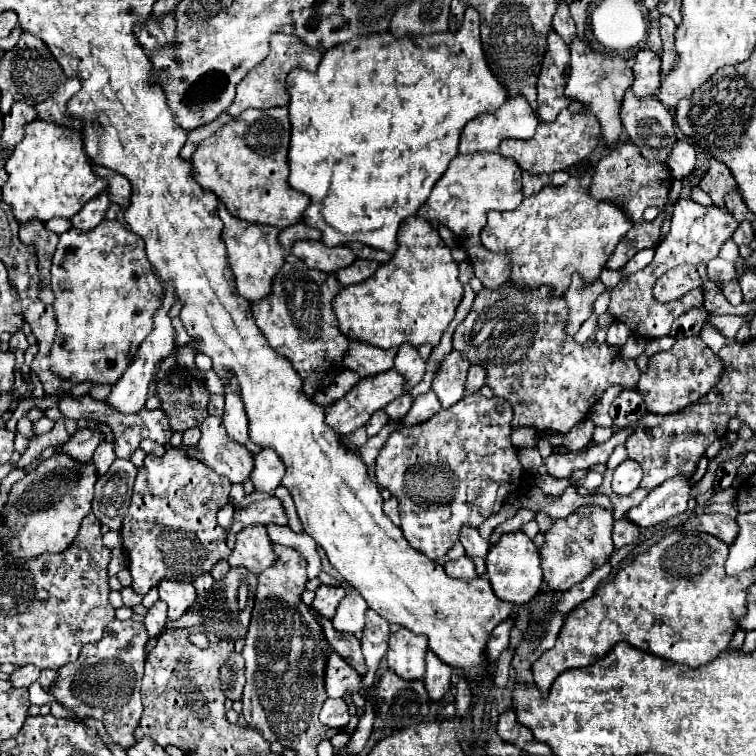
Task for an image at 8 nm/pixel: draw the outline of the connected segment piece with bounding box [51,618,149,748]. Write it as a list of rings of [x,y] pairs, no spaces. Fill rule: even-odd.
[[[113,620],[105,628],[105,634],[99,642],[83,646],[77,662],[63,666],[59,670],[57,682],[51,694],[63,706],[71,708],[77,714],[77,720],[85,716],[97,718],[105,724],[109,736],[123,748],[133,746],[135,728],[139,724],[143,704],[141,704],[141,678],[143,678],[143,662],[145,662],[145,642],[149,634],[143,622],[133,620]]]

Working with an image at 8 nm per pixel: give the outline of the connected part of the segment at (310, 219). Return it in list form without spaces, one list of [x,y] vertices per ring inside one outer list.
[[[469,6],[465,10],[463,24],[457,32],[443,32],[443,34],[431,34],[431,36],[409,34],[403,38],[397,38],[391,32],[379,32],[379,34],[357,36],[349,42],[333,46],[323,52],[317,72],[309,72],[305,68],[293,68],[287,76],[287,92],[291,96],[291,102],[289,102],[289,118],[291,118],[291,146],[289,146],[291,176],[289,176],[289,184],[295,190],[299,190],[311,198],[311,204],[307,206],[303,220],[309,226],[319,228],[323,232],[321,240],[327,242],[327,246],[337,246],[337,244],[345,244],[345,242],[361,242],[361,244],[367,244],[371,248],[385,250],[385,252],[393,252],[397,248],[395,236],[397,236],[397,228],[399,228],[401,220],[417,214],[419,206],[429,198],[435,182],[443,176],[449,162],[457,156],[459,136],[461,136],[463,126],[483,112],[495,112],[507,100],[505,86],[495,78],[495,74],[491,72],[491,68],[483,56],[481,38],[479,38],[479,12],[473,6]]]

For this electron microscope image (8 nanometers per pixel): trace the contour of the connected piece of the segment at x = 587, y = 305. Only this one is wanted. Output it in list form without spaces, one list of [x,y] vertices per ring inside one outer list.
[[[573,274],[571,286],[565,292],[565,300],[569,304],[569,324],[567,324],[567,334],[575,336],[575,332],[579,330],[579,326],[591,316],[593,312],[593,304],[597,300],[597,296],[605,290],[601,280],[595,280],[591,284],[587,284],[581,274]]]

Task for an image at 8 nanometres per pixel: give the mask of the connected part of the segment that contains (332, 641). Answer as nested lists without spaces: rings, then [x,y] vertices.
[[[319,614],[317,616],[317,622],[321,624],[323,628],[323,634],[329,642],[329,646],[353,668],[357,670],[359,676],[363,676],[367,672],[367,666],[365,666],[365,658],[363,658],[363,652],[361,652],[361,644],[359,640],[353,636],[353,634],[343,634],[343,632],[337,632],[331,624],[329,618],[323,618]]]

